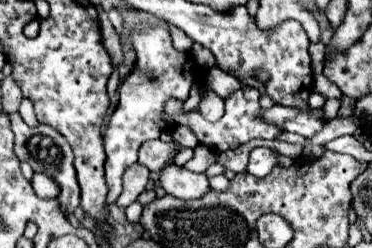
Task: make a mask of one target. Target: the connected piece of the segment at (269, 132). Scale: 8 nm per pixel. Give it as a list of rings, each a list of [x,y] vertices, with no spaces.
[[[240,88],[234,94],[230,94],[224,100],[224,104],[226,104],[224,116],[218,122],[206,122],[198,108],[191,112],[182,112],[183,105],[181,102],[170,99],[166,102],[166,118],[174,126],[188,126],[196,134],[198,142],[208,146],[212,152],[226,152],[230,148],[238,148],[238,146],[242,146],[242,144],[246,144],[248,140],[254,140],[254,138],[272,140],[272,138],[276,138],[282,132],[282,130],[278,130],[278,126],[270,126],[270,122],[262,122],[262,118],[256,118],[262,112],[256,88]]]

